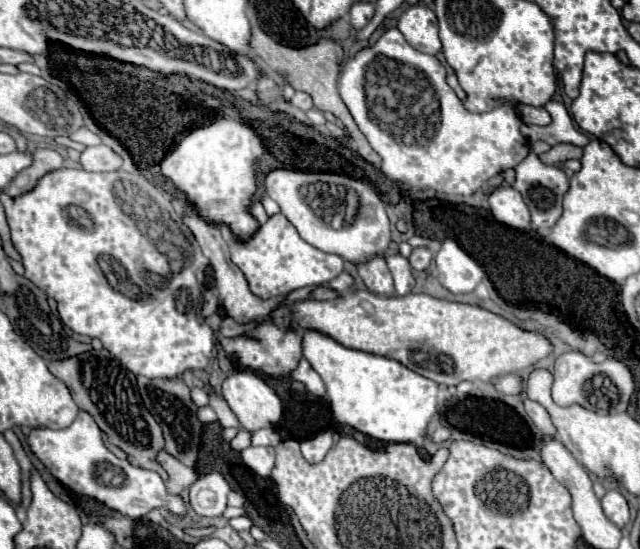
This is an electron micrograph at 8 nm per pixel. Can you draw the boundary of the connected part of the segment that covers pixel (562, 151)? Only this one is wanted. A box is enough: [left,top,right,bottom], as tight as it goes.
[538,145,582,165]

